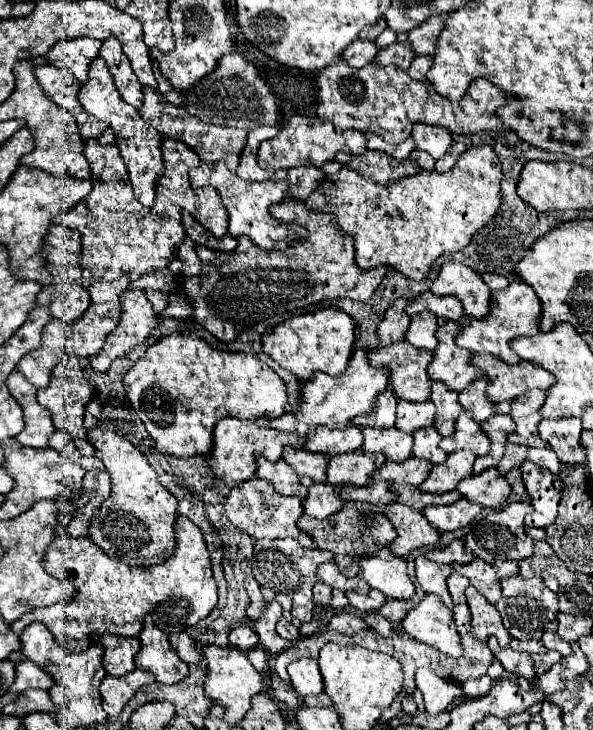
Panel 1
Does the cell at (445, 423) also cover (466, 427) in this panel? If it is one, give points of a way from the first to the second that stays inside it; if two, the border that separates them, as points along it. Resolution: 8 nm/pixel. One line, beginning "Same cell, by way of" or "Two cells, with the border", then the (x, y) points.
Two cells, with the border (442, 438), (451, 437), (451, 435), (453, 435), (456, 429), (457, 417), (461, 414), (462, 410)

